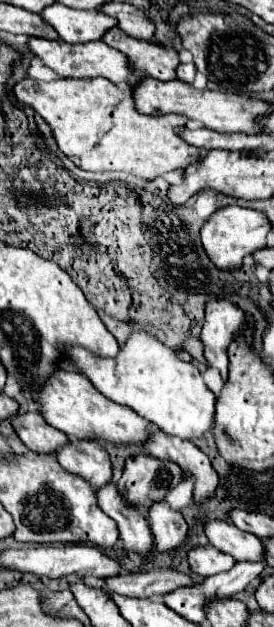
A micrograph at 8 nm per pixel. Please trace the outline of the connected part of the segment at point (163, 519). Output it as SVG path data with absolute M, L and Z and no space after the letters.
M160 502L152 506L150 512L150 528L156 540L158 552L170 552L178 548L188 536L188 524L180 512L172 510L168 502Z

